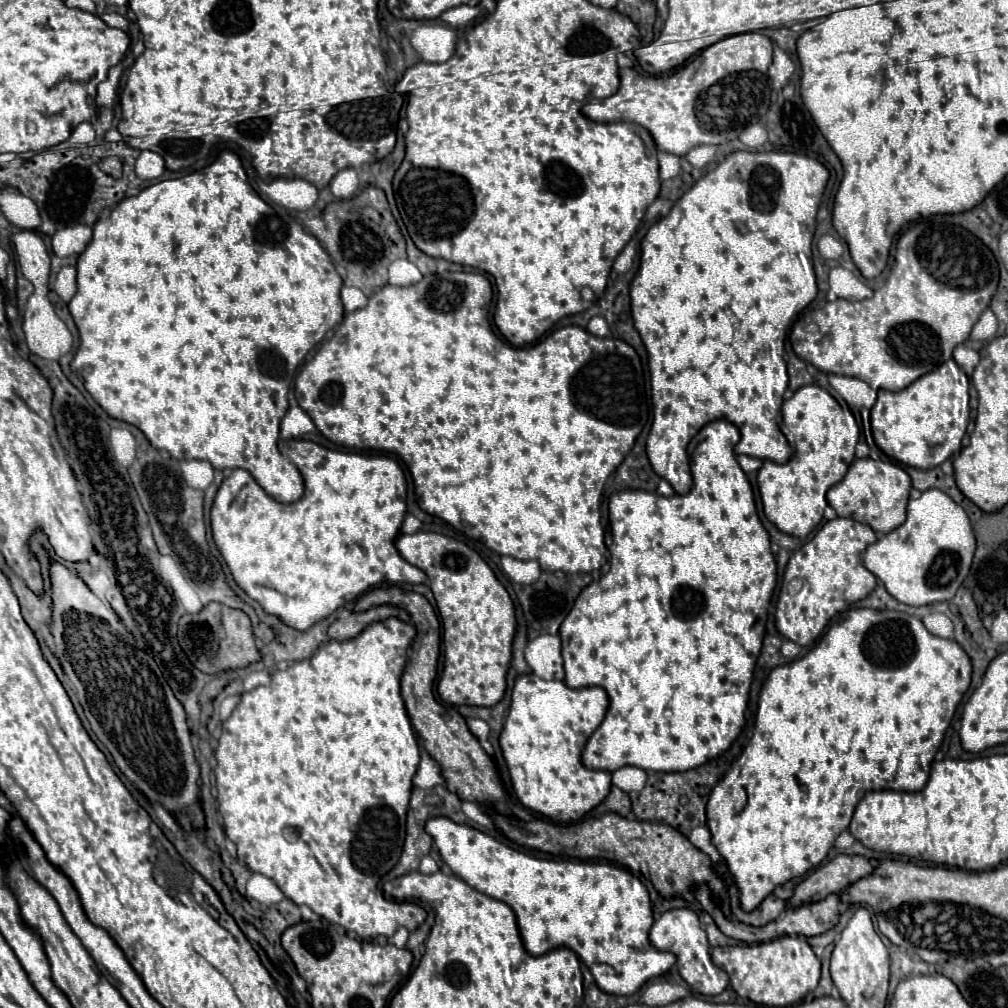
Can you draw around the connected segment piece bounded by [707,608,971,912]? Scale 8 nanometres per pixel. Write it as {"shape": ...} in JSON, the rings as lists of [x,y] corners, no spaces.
{"shape":[[[869,608],[847,610],[843,620],[835,622],[825,632],[819,646],[809,650],[803,658],[797,658],[789,664],[783,664],[783,666],[777,666],[771,670],[771,678],[767,676],[765,686],[759,696],[759,710],[757,710],[755,732],[751,736],[751,742],[744,748],[729,771],[717,782],[711,792],[711,798],[707,802],[707,826],[713,836],[711,842],[719,850],[729,872],[735,878],[735,884],[741,894],[739,896],[741,908],[745,912],[755,910],[761,904],[761,900],[774,891],[775,886],[781,886],[791,878],[803,876],[807,870],[817,868],[825,860],[829,848],[833,846],[833,840],[843,830],[847,830],[853,810],[865,792],[871,792],[871,790],[917,792],[927,784],[929,768],[931,768],[929,764],[933,762],[933,756],[941,746],[945,730],[955,714],[957,704],[961,702],[963,694],[967,692],[969,682],[971,682],[971,660],[955,640],[945,640],[945,638],[933,636],[931,632],[927,632],[927,628],[923,626],[921,620],[917,620],[915,616],[909,616],[905,612],[869,610]]]}

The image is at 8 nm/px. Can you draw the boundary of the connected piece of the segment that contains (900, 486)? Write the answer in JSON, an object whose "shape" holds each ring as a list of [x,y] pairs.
{"shape":[[[857,458],[845,478],[827,492],[827,502],[831,508],[835,508],[837,516],[869,524],[875,532],[887,534],[903,524],[905,508],[909,502],[909,490],[911,478],[897,463]]]}

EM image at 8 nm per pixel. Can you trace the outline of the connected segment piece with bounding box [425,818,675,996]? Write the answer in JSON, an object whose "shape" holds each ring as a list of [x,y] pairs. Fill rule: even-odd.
{"shape":[[[431,818],[427,820],[425,830],[437,844],[441,860],[453,870],[455,876],[465,880],[471,888],[513,908],[523,946],[531,956],[541,956],[559,946],[571,948],[587,964],[595,984],[603,992],[619,996],[635,994],[649,978],[667,972],[675,964],[675,956],[671,952],[659,952],[649,944],[649,928],[653,924],[649,892],[629,870],[608,862],[536,858],[505,846],[477,828],[455,824],[449,818]]]}

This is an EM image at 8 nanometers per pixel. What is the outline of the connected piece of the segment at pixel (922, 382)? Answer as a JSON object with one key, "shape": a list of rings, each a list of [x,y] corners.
{"shape":[[[947,360],[899,392],[879,390],[870,420],[875,444],[891,460],[921,470],[935,468],[961,448],[969,424],[969,378],[955,360]]]}

